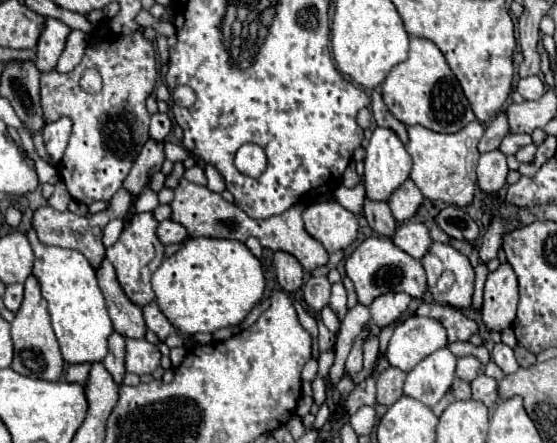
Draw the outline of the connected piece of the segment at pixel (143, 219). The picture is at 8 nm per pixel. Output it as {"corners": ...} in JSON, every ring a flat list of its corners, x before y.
{"corners":[[140,213,124,229,118,243,106,249,106,259,114,265,118,283,122,285,126,297,140,307,154,301,154,291,150,287,150,277,164,259,164,247,160,245,158,237,156,237,156,227,158,227,158,221,152,217,152,213]]}

